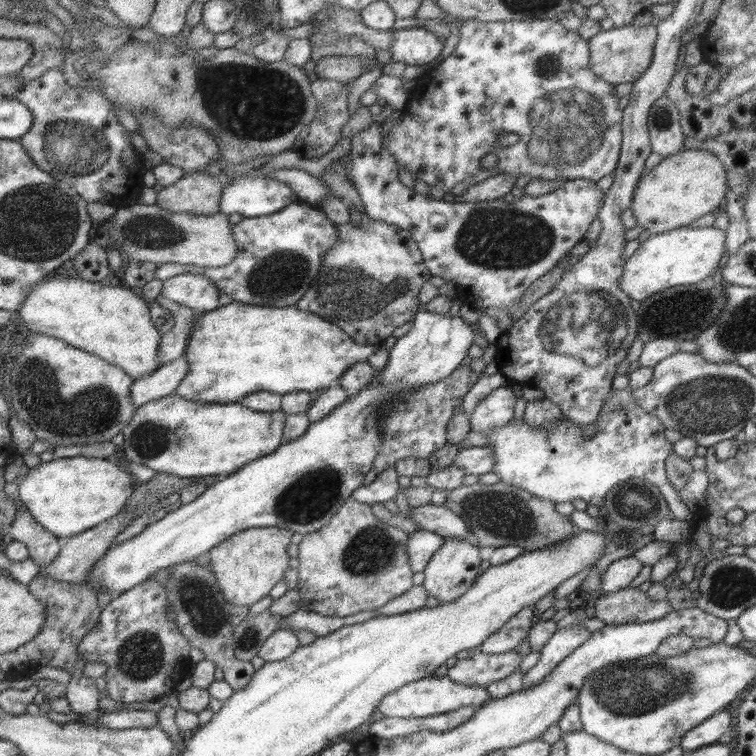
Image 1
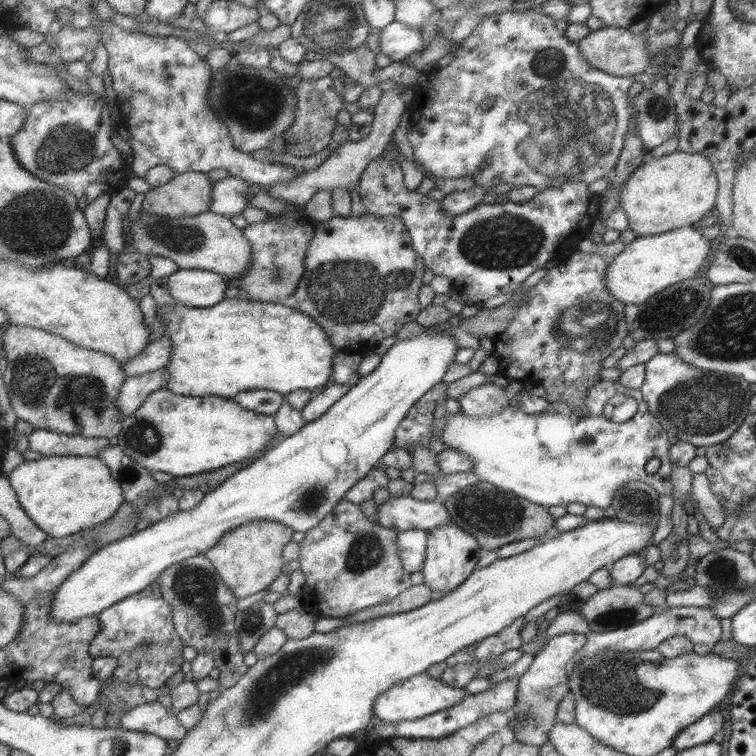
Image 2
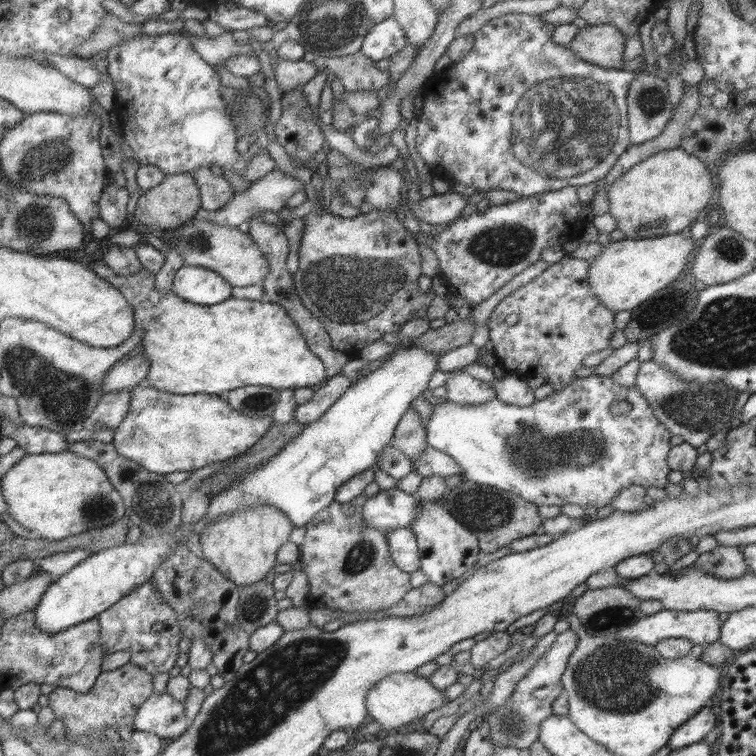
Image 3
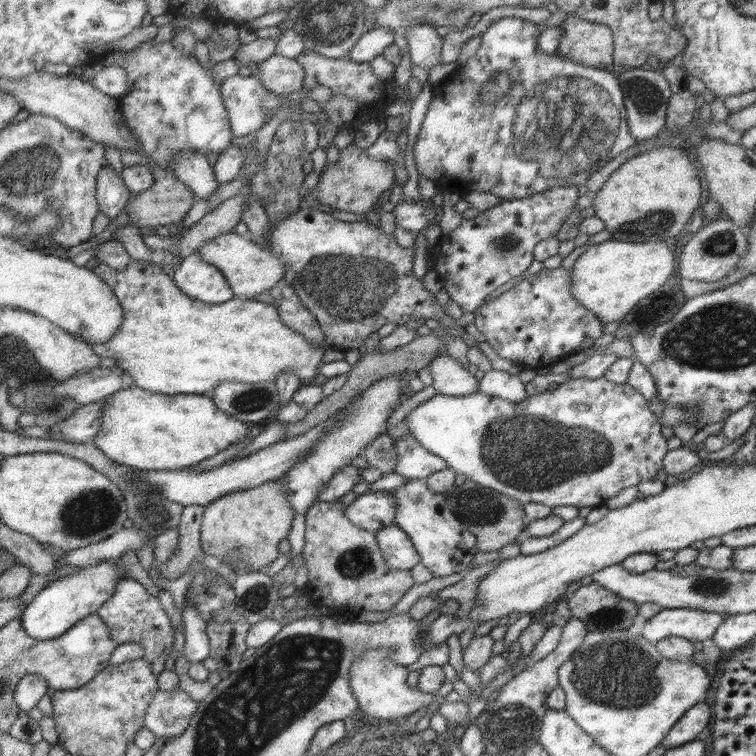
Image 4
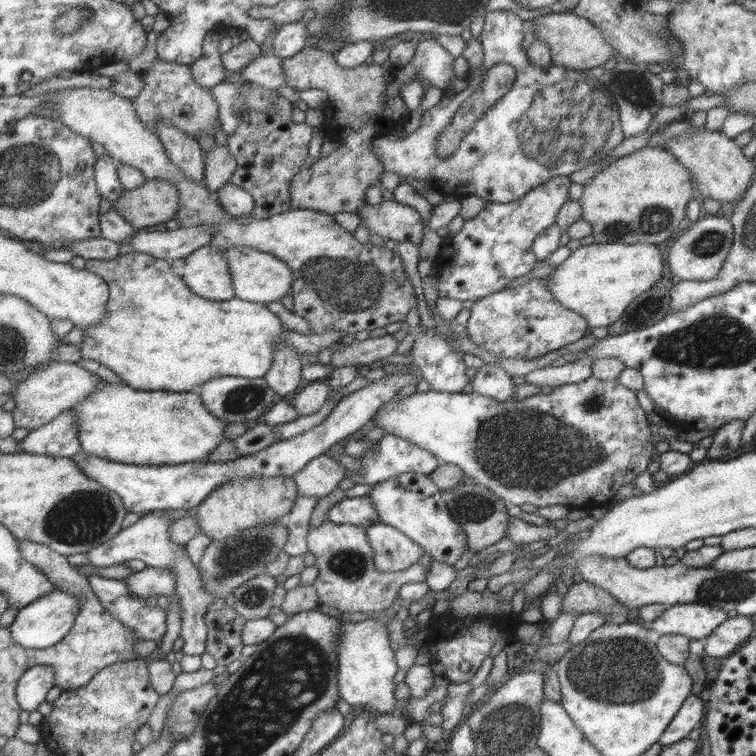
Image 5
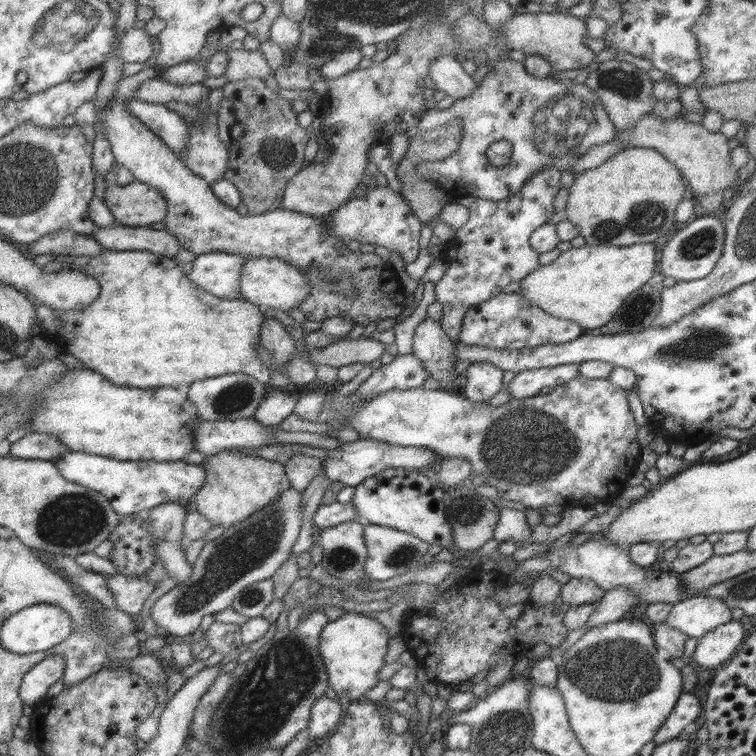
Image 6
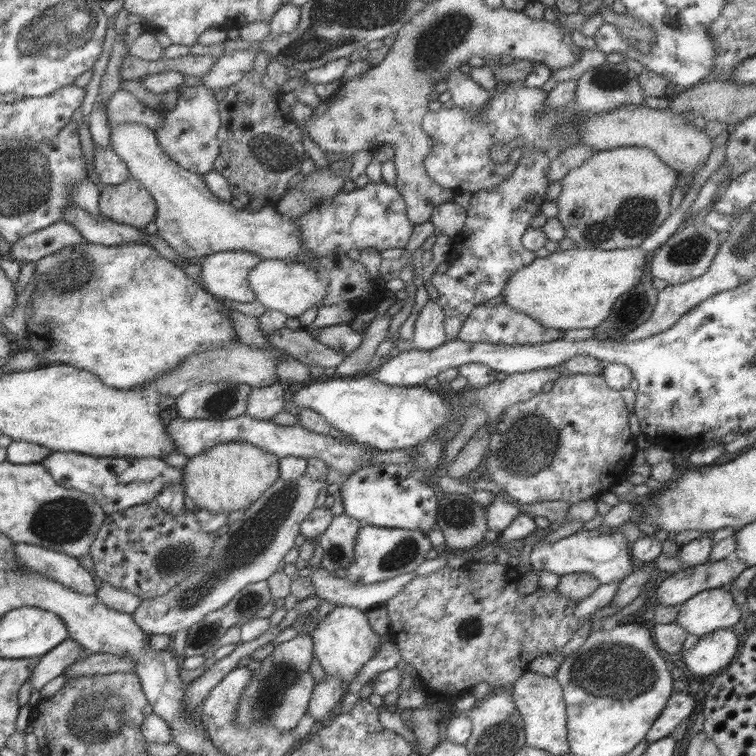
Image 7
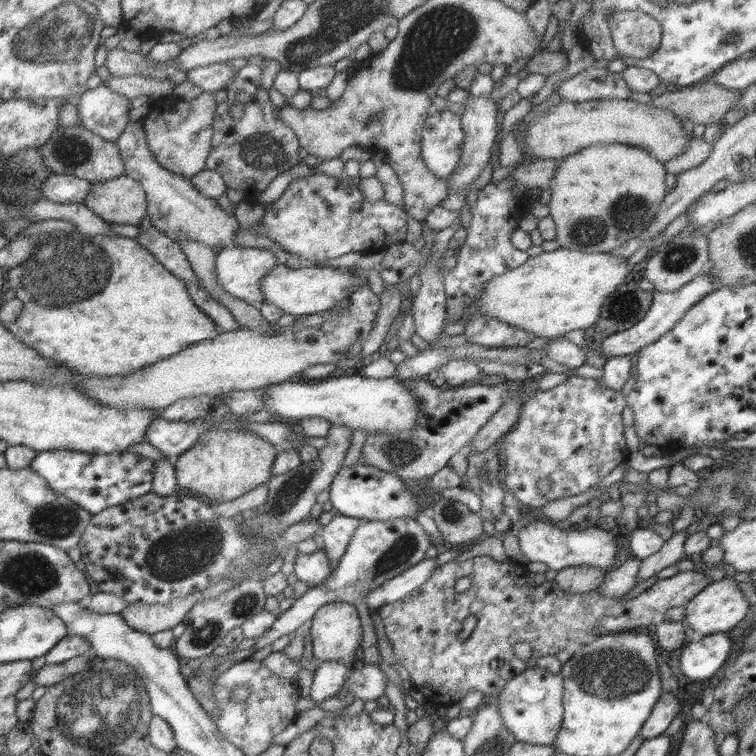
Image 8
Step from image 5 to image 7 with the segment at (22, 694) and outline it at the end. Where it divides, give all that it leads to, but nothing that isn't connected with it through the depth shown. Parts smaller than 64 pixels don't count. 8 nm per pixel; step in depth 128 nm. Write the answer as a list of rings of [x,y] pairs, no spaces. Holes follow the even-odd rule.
[[[65,639],[57,646],[42,654],[34,668],[27,676],[30,678],[31,691],[39,692],[39,689],[49,680],[59,676],[82,651],[81,646],[73,640]]]

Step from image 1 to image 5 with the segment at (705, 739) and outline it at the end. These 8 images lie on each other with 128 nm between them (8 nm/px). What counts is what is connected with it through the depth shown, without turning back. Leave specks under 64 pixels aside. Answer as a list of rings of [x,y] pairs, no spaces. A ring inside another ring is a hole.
[[[693,694],[686,696],[661,733],[658,742],[662,746],[669,746],[687,737],[689,730],[692,731],[695,727],[702,727],[705,709],[705,704],[701,701],[701,698],[695,698]]]

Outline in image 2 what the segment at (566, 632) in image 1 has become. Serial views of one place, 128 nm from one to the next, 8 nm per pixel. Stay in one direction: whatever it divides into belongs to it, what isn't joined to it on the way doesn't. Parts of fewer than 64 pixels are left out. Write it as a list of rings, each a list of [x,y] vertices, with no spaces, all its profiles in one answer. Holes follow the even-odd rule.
[[[571,632],[551,638],[545,647],[534,655],[527,670],[518,678],[513,709],[522,721],[512,726],[515,742],[539,747],[548,740],[548,730],[556,721],[557,705],[568,691],[566,678],[569,663],[585,645],[585,640],[586,635],[571,634]]]

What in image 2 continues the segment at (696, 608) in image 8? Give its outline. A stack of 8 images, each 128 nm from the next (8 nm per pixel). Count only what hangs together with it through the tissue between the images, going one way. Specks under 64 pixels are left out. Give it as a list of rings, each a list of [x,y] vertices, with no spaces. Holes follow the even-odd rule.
[[[663,607],[659,612],[651,614],[647,618],[630,625],[608,632],[586,634],[585,645],[572,658],[570,664],[576,663],[585,657],[594,655],[596,651],[636,651],[653,650],[669,638],[681,636],[687,638],[694,644],[713,644],[721,638],[720,618],[713,609],[699,607]]]

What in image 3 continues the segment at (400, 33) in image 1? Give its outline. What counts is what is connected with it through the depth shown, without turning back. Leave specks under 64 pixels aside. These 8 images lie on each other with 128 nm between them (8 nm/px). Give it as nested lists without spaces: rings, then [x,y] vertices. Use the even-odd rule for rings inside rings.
[[[389,17],[385,18],[383,22],[371,25],[358,52],[367,59],[377,62],[383,58],[389,59],[406,45],[405,33],[399,24],[392,17]]]

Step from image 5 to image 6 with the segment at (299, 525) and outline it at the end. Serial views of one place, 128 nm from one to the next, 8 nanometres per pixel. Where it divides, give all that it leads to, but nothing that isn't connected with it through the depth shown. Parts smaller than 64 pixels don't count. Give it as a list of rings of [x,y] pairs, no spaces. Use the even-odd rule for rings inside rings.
[[[324,471],[315,475],[307,484],[307,488],[299,495],[299,506],[301,506],[301,527],[295,544],[291,547],[291,554],[297,556],[309,551],[313,544],[313,514],[319,508],[319,502],[323,492],[330,486],[331,480]]]

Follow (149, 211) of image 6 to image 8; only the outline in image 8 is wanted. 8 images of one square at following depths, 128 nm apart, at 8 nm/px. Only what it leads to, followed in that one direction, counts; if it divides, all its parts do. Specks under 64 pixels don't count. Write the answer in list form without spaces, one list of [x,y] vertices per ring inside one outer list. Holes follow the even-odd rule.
[[[123,174],[108,181],[90,183],[82,203],[109,223],[139,226],[141,217],[146,214],[141,185]]]

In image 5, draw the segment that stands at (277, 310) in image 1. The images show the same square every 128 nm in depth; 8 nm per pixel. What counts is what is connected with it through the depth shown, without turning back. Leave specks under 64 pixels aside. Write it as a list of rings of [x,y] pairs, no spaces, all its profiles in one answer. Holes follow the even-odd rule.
[[[123,252],[109,260],[99,259],[85,259],[84,269],[100,276],[105,284],[108,286],[109,298],[105,302],[106,313],[104,317],[96,324],[88,327],[83,327],[83,338],[81,343],[78,345],[80,358],[89,358],[89,360],[95,360],[99,364],[103,364],[105,368],[109,368],[119,377],[120,382],[124,385],[130,386],[137,390],[166,390],[166,391],[196,391],[197,387],[201,384],[217,377],[226,376],[238,376],[247,379],[256,379],[265,376],[267,369],[270,367],[272,361],[272,348],[277,341],[283,341],[286,345],[289,345],[292,349],[296,350],[296,353],[300,356],[301,360],[306,362],[306,358],[302,353],[307,353],[316,356],[321,349],[331,348],[333,344],[340,342],[342,338],[342,332],[331,329],[321,334],[306,334],[301,335],[295,331],[286,331],[286,327],[281,325],[279,318],[271,313],[266,305],[262,305],[255,302],[246,302],[239,298],[231,298],[227,301],[213,301],[207,300],[207,298],[201,298],[197,294],[193,294],[188,286],[183,282],[183,279],[177,274],[173,273],[170,262],[145,254],[144,252]]]

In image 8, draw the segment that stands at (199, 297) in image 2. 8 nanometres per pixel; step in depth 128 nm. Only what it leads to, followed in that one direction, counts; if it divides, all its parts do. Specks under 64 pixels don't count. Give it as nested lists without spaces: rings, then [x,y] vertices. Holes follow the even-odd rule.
[[[223,247],[216,253],[215,270],[221,290],[256,306],[263,302],[261,279],[277,265],[275,253],[253,247]]]

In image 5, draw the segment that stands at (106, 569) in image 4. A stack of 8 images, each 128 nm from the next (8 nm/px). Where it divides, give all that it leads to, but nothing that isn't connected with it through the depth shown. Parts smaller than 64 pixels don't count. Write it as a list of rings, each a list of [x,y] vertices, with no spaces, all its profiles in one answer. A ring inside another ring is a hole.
[[[54,588],[49,594],[36,598],[33,602],[21,607],[15,614],[8,630],[10,643],[24,649],[43,649],[55,645],[73,627],[79,603],[72,594],[67,594],[60,588]]]

